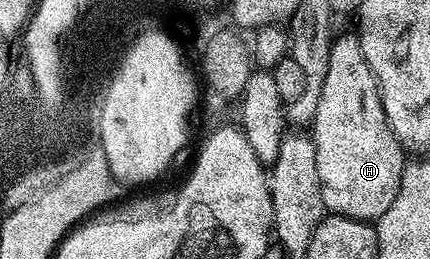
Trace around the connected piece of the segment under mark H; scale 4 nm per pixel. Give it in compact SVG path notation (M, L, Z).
M339 33L335 37L328 56L328 76L324 76L320 104L316 104L312 137L316 148L316 172L320 172L320 192L326 211L352 220L377 223L378 218L392 208L396 192L400 192L400 176L408 158L384 116L378 82L372 68L368 68L368 60L364 60L364 48L360 48L357 33Z

